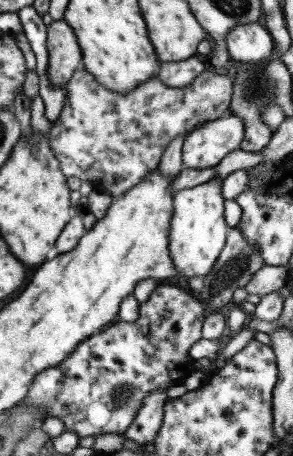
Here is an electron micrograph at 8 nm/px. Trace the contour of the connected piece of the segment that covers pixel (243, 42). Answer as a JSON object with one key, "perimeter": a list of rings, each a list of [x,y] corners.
{"perimeter":[[[260,23],[232,27],[225,37],[226,51],[232,61],[258,65],[274,51],[270,34]]]}

